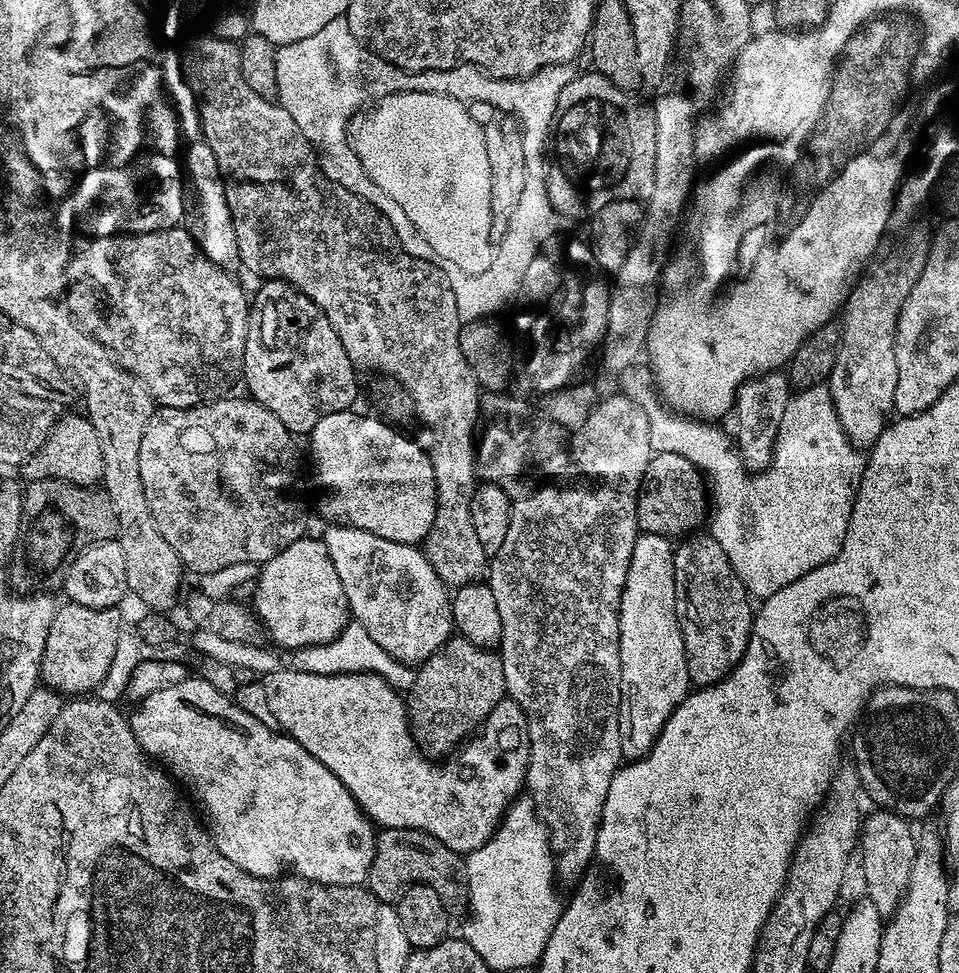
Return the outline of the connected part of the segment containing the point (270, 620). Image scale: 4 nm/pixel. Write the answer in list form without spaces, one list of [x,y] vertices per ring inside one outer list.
[[[308,539],[290,542],[286,550],[274,554],[259,569],[254,581],[254,611],[267,628],[271,643],[281,649],[295,650],[330,642],[350,620],[347,596],[327,546],[323,539]]]

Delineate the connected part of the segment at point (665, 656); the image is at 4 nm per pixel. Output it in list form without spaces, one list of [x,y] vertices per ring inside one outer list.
[[[643,533],[634,542],[634,554],[624,583],[624,593],[618,601],[620,613],[620,754],[625,761],[641,760],[660,736],[671,718],[673,710],[688,696],[690,681],[688,663],[678,626],[676,599],[674,598],[674,544],[667,536]]]

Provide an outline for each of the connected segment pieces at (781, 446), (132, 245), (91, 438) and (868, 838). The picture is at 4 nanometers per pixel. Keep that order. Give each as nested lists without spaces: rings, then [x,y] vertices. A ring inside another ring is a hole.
[[[819,384],[818,386],[814,386],[813,388],[805,388],[803,390],[797,391],[795,395],[791,397],[788,401],[788,405],[786,406],[786,414],[782,414],[782,422],[778,426],[778,434],[776,440],[776,446],[773,450],[772,461],[770,465],[761,473],[754,474],[750,480],[748,480],[749,473],[746,471],[744,464],[741,461],[741,458],[735,451],[728,452],[728,442],[730,446],[730,440],[724,437],[724,432],[720,428],[720,426],[715,426],[710,422],[703,422],[701,420],[695,418],[687,418],[679,414],[673,414],[667,407],[659,406],[660,408],[651,408],[647,409],[648,421],[650,422],[650,446],[652,447],[653,453],[658,452],[666,452],[670,451],[673,454],[680,454],[683,458],[689,459],[690,462],[695,464],[701,471],[702,469],[706,472],[710,472],[712,474],[712,478],[714,480],[714,492],[716,494],[716,514],[712,518],[712,528],[710,528],[710,535],[718,542],[718,546],[722,546],[722,550],[726,550],[726,558],[730,558],[730,566],[734,566],[734,570],[736,571],[736,577],[743,582],[744,587],[748,589],[749,593],[753,597],[760,596],[759,598],[767,598],[769,596],[773,596],[782,586],[786,586],[790,582],[794,582],[798,578],[804,576],[805,572],[809,572],[810,570],[814,570],[818,566],[822,566],[828,560],[833,560],[835,556],[840,553],[840,547],[842,546],[842,542],[844,541],[844,531],[848,529],[848,523],[850,522],[850,514],[852,513],[852,500],[856,497],[856,488],[860,485],[860,479],[862,478],[862,474],[864,473],[864,466],[866,463],[865,457],[861,455],[857,449],[853,448],[851,444],[848,443],[848,439],[844,437],[844,432],[840,428],[840,423],[838,422],[838,414],[834,410],[834,406],[832,405],[832,393],[828,391],[827,387],[824,384]]]
[[[166,226],[162,230],[157,232],[138,232],[135,234],[117,234],[115,236],[98,236],[87,241],[88,245],[84,249],[77,251],[75,255],[71,257],[68,261],[68,267],[66,269],[66,276],[69,281],[72,280],[76,283],[76,288],[80,291],[80,296],[84,299],[84,320],[82,319],[82,327],[88,335],[92,336],[93,339],[98,341],[102,347],[104,347],[108,353],[110,353],[118,361],[121,368],[124,368],[130,374],[134,374],[134,378],[138,378],[146,386],[146,390],[150,395],[152,395],[153,401],[157,405],[163,406],[165,408],[193,408],[199,404],[206,404],[215,401],[217,397],[224,392],[232,383],[239,381],[241,379],[242,373],[244,371],[244,355],[246,354],[246,330],[248,329],[248,310],[250,307],[250,296],[249,293],[244,293],[244,288],[239,284],[238,281],[232,277],[233,273],[226,268],[220,268],[214,262],[210,262],[210,258],[206,258],[206,254],[203,250],[199,248],[196,244],[195,238],[191,236],[187,230],[187,227],[180,226],[180,228],[172,228],[172,226]]]
[[[87,415],[63,416],[57,419],[48,433],[46,442],[22,465],[23,479],[29,480],[65,480],[83,488],[99,485],[104,479],[102,466],[102,446],[98,442],[98,430],[94,430]]]
[[[878,808],[868,815],[861,823],[861,833],[858,837],[858,848],[862,854],[862,872],[866,882],[866,898],[874,903],[882,916],[890,916],[895,912],[904,889],[908,887],[910,870],[916,857],[917,839],[911,832],[907,819],[897,813]]]

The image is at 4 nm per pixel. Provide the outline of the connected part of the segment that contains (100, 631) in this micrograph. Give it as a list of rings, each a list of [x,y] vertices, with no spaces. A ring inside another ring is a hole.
[[[68,602],[57,607],[54,622],[46,634],[40,658],[40,680],[45,689],[68,698],[80,698],[96,690],[110,667],[114,646],[122,630],[119,607],[91,608]],[[90,691],[90,692],[88,692]]]

